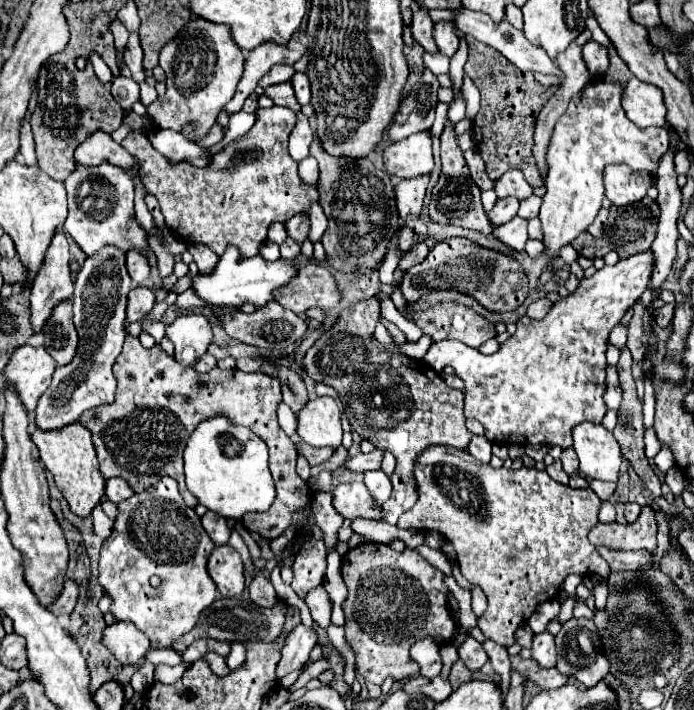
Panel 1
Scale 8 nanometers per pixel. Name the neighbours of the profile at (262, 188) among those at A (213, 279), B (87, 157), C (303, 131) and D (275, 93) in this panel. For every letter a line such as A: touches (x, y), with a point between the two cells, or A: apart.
A: touches (238, 252)
B: touches (126, 149)
C: touches (288, 141)
D: touches (286, 107)

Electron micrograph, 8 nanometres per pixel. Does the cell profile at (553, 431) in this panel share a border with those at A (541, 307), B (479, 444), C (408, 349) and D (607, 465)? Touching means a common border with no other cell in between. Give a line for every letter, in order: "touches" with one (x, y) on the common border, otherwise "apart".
A: touches (542, 317)
B: touches (487, 439)
C: touches (427, 351)
D: touches (580, 423)

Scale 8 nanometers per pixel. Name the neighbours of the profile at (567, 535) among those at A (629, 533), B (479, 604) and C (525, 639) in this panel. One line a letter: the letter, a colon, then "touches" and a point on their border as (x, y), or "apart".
A: touches (589, 538)
B: touches (485, 597)
C: touches (516, 629)

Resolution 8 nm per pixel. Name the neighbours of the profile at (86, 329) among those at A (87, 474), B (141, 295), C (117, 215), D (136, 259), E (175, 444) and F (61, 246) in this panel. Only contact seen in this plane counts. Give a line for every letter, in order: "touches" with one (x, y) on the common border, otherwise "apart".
A: touches (57, 428)
B: touches (126, 304)
C: touches (106, 245)
D: touches (127, 269)
E: touches (115, 379)
F: touches (73, 287)

